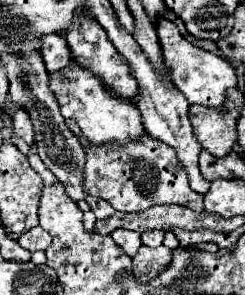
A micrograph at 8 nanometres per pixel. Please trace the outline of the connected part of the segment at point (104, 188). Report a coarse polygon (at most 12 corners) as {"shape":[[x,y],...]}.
{"shape":[[148,137],[136,147],[92,147],[82,187],[136,213],[180,203],[204,209],[176,151]]}

